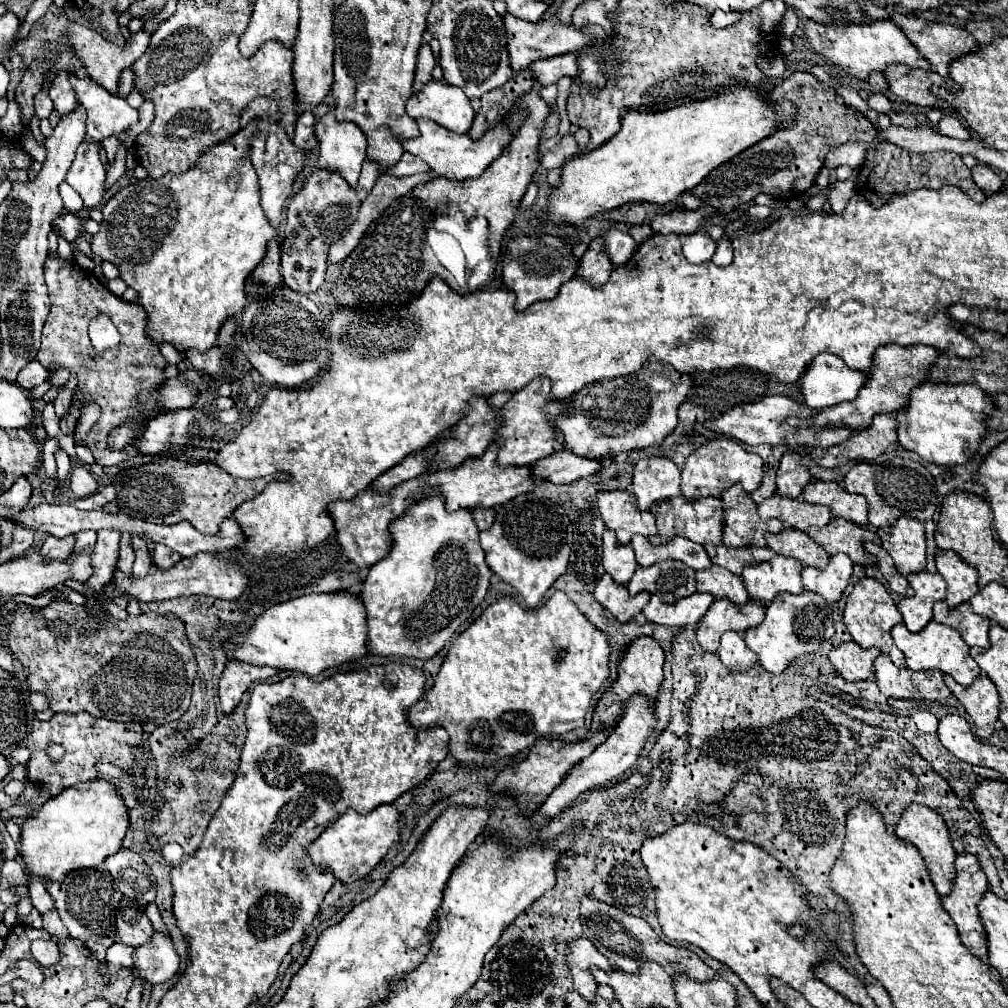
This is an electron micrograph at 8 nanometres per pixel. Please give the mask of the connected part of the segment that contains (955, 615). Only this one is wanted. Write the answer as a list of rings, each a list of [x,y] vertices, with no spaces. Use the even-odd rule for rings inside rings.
[[[936,601],[934,603],[934,621],[956,629],[960,633],[960,637],[964,639],[964,643],[970,647],[982,647],[982,649],[990,647],[990,641],[988,641],[990,621],[982,615],[972,613],[968,603],[962,603],[960,607],[950,609],[946,605],[946,601]]]

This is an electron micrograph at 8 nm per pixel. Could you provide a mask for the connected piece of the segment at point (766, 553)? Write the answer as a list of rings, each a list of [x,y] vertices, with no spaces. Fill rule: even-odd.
[[[706,545],[706,551],[712,559],[712,563],[736,573],[736,575],[742,575],[742,569],[750,563],[762,563],[762,561],[768,561],[772,559],[776,553],[770,549],[770,547],[740,547],[740,549],[728,549],[724,545]]]

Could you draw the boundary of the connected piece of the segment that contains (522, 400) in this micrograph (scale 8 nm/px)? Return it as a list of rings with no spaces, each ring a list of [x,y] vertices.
[[[548,377],[534,379],[524,389],[514,393],[514,397],[500,409],[504,417],[504,425],[496,431],[496,437],[504,439],[504,445],[498,453],[498,463],[502,467],[532,465],[538,459],[544,459],[564,447],[564,439],[560,439],[560,431],[552,427],[552,415],[560,415],[560,411],[564,411],[564,407],[572,403],[572,397],[552,399],[550,387],[552,387],[552,381]]]

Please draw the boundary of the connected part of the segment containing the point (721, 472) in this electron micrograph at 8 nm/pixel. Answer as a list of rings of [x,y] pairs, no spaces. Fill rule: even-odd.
[[[716,439],[704,443],[698,451],[694,451],[682,469],[682,495],[688,501],[702,499],[702,497],[720,497],[728,487],[734,483],[742,483],[744,491],[752,493],[762,483],[764,473],[764,461],[756,453],[748,453],[742,445],[738,445],[734,439]]]

